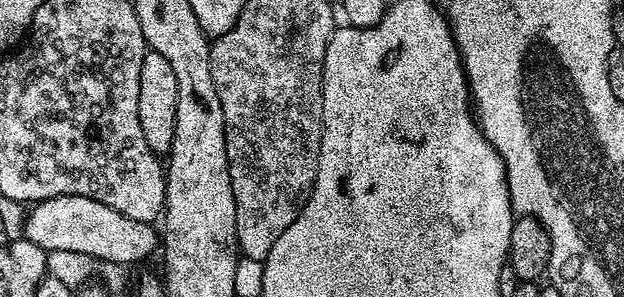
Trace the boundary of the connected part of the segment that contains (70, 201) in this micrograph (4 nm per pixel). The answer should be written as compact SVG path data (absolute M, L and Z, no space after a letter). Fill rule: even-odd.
M53 196L36 202L26 211L23 233L26 241L37 244L42 250L83 253L100 263L115 263L126 267L126 262L143 262L161 246L161 234L149 222L121 216L113 208L89 196Z

